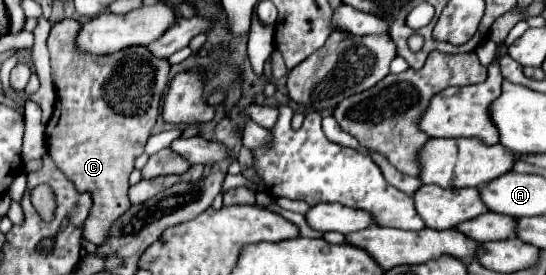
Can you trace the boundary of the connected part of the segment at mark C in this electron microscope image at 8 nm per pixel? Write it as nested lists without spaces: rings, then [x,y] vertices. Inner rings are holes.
[[[66,18],[48,36],[56,108],[46,126],[46,148],[56,166],[80,192],[92,192],[94,204],[84,222],[84,238],[102,246],[112,224],[132,206],[128,200],[128,178],[160,114],[170,62],[152,56],[144,46],[130,46],[106,56],[80,52],[76,50],[80,26],[78,20]]]

